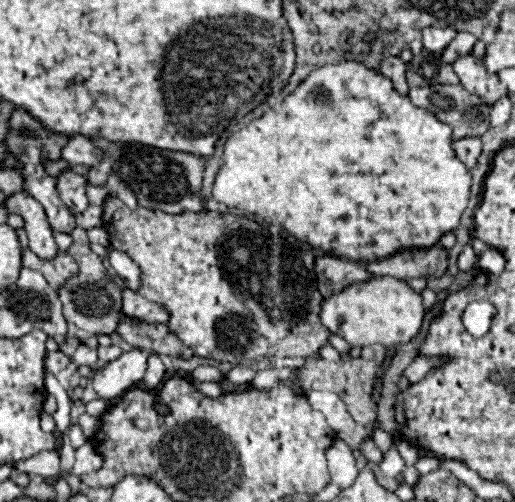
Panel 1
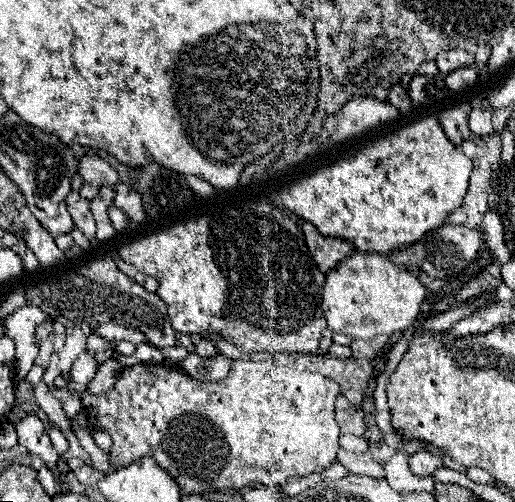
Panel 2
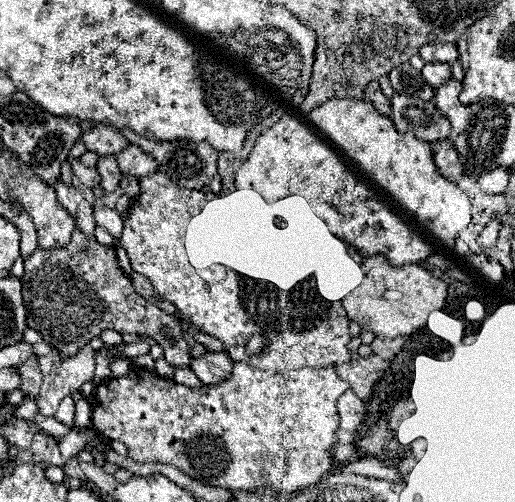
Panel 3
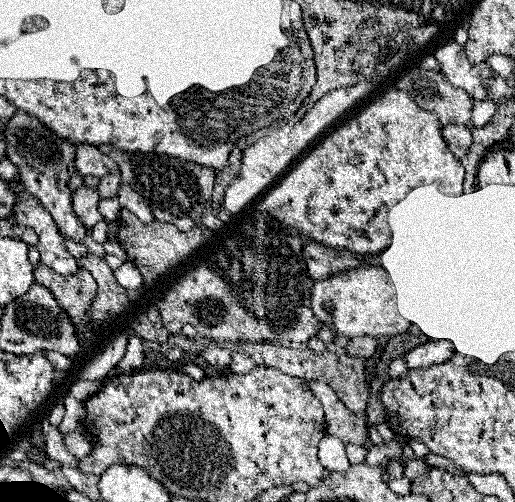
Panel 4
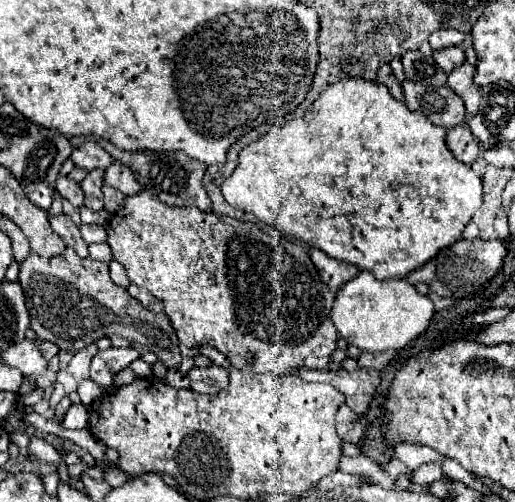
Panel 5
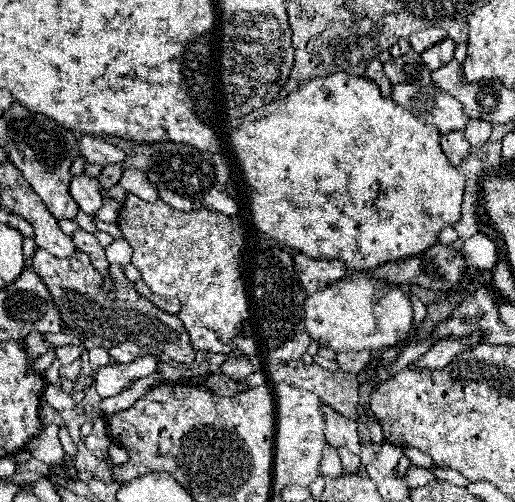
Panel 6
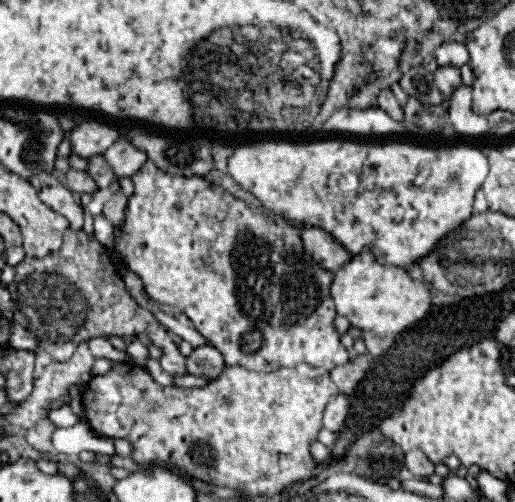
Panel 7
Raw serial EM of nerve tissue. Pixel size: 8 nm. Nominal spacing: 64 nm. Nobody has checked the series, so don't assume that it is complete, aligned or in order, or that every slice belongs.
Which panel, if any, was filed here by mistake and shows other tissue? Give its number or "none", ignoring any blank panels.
none

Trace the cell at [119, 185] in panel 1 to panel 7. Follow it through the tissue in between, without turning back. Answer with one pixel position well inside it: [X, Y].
[123, 159]

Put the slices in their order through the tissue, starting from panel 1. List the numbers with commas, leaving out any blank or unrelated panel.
1, 4, 6, 2, 5, 3, 7

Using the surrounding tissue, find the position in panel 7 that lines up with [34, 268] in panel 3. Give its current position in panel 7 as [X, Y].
[26, 271]

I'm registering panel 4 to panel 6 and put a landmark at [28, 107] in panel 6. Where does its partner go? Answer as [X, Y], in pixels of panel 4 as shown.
[26, 113]

